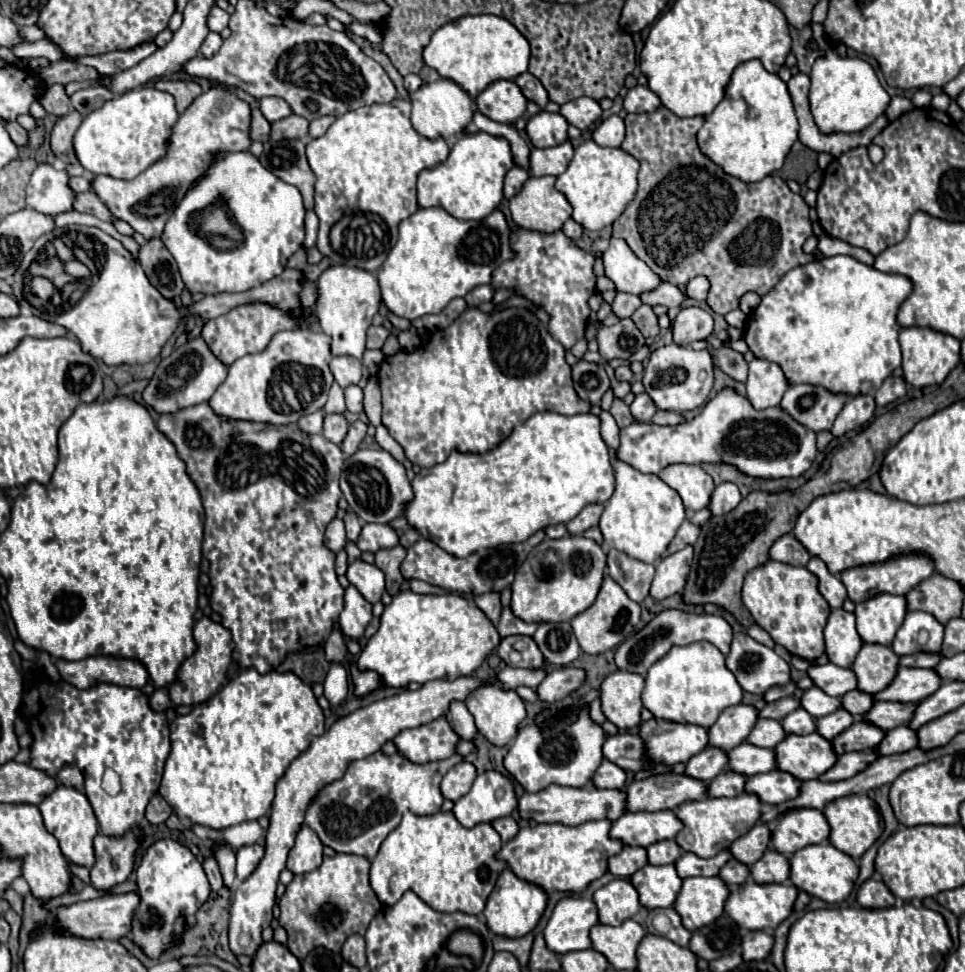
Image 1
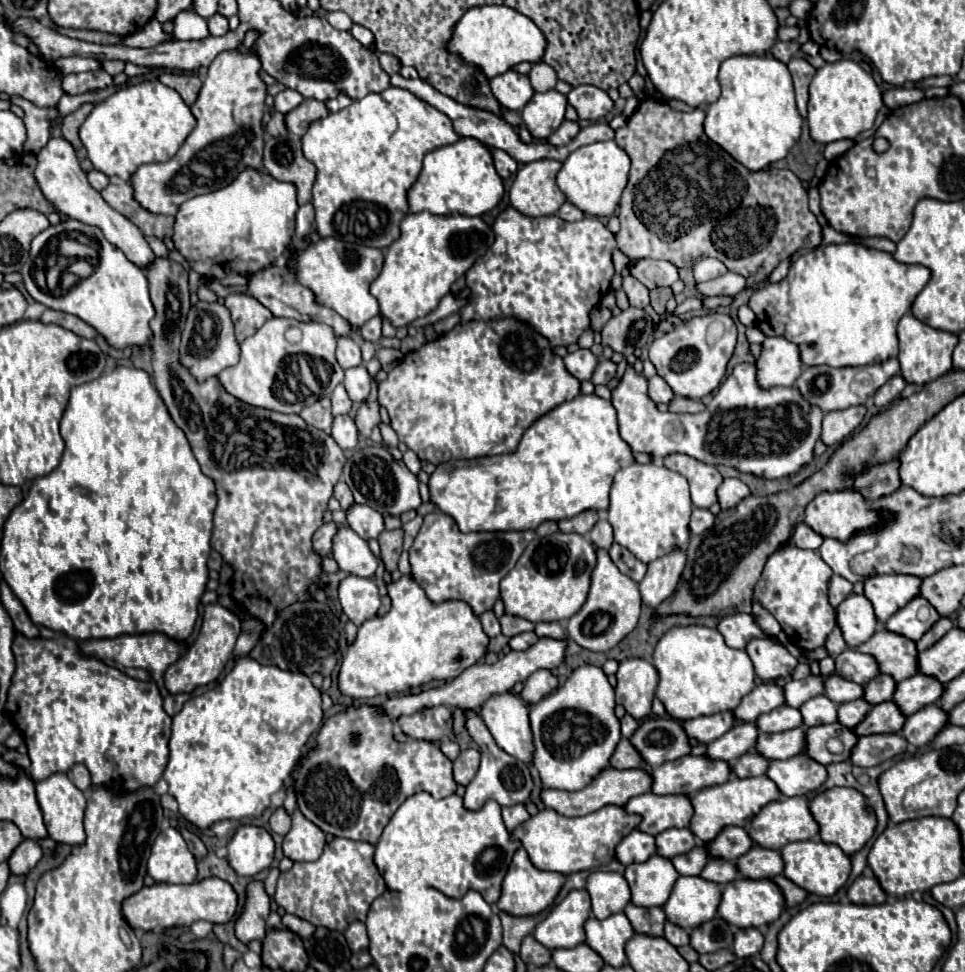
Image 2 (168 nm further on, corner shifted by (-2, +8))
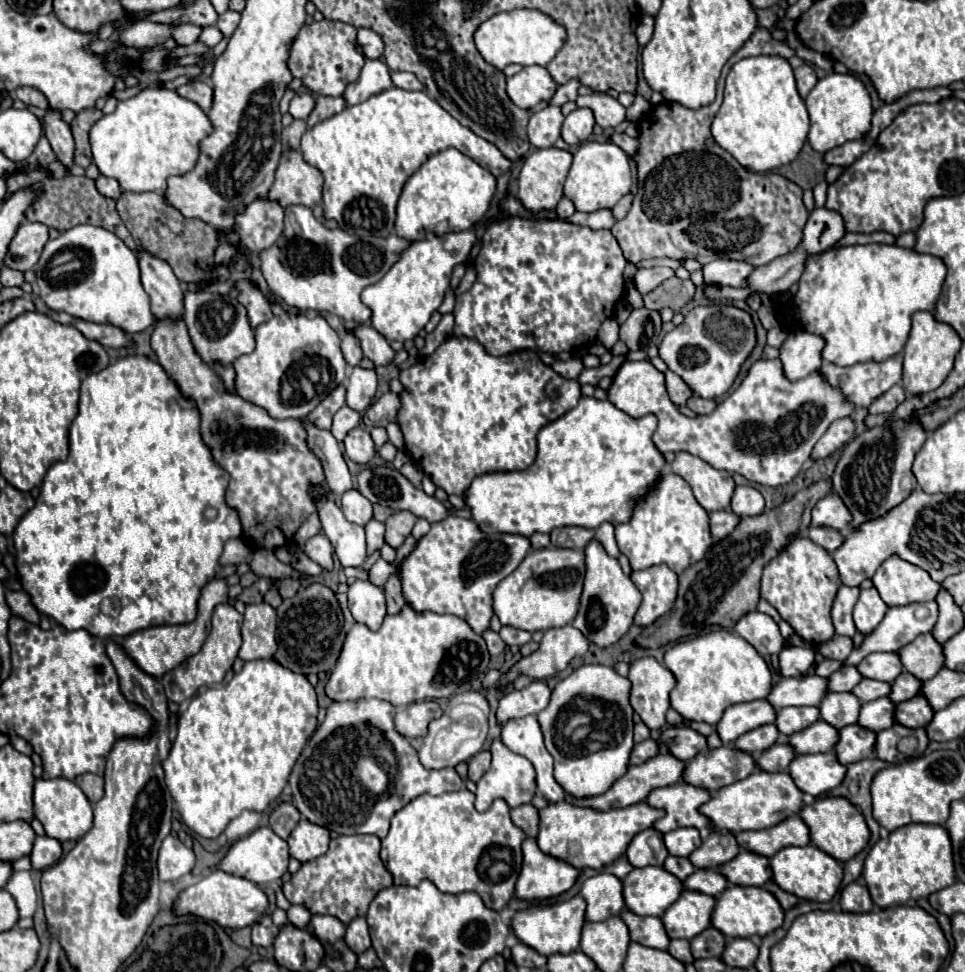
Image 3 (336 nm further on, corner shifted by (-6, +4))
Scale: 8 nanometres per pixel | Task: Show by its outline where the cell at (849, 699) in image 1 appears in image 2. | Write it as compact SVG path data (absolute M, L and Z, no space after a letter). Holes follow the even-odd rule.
M878 674L876 678L864 684L864 700L872 706L888 702L892 698L892 690L896 690L896 682L886 674Z

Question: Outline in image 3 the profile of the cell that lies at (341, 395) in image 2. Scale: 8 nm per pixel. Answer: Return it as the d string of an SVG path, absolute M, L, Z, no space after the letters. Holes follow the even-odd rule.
M342 406L336 416L334 416L334 422L332 422L332 434L338 442L342 442L346 438L346 434L356 428L360 424L360 414L354 412L354 410L348 410L348 406Z

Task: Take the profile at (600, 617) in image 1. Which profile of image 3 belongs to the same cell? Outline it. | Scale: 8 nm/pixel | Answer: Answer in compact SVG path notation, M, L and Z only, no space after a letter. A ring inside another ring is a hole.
M592 538L588 546L584 548L584 562L586 562L586 576L584 576L584 588L580 596L578 614L574 618L574 626L596 646L606 648L614 642L618 642L632 626L632 618L640 606L640 590L632 584L632 580L622 572L616 558L610 558L604 550L604 546Z

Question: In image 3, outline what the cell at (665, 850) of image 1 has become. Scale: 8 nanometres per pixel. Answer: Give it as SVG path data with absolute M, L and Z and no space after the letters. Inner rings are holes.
M676 828L672 832L666 832L664 842L672 856L690 856L692 850L702 844L700 832L696 828Z

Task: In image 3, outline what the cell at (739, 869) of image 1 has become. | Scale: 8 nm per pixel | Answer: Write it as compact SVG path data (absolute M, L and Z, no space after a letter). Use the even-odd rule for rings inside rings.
M702 868L702 870L694 870L694 874L690 874L686 880L682 880L682 884L688 890L696 890L696 892L702 892L708 896L718 896L728 886L728 880L718 870Z

